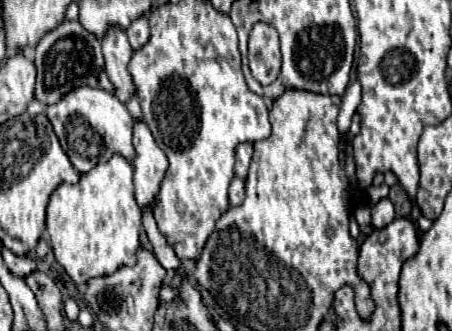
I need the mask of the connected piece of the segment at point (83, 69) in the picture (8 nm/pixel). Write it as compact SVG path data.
M63 21L53 31L49 31L35 47L33 61L37 67L35 99L41 101L43 105L53 105L65 93L69 93L71 89L83 87L83 85L99 87L109 93L115 93L113 83L109 81L109 77L105 73L101 41L97 37L93 37L79 21Z

